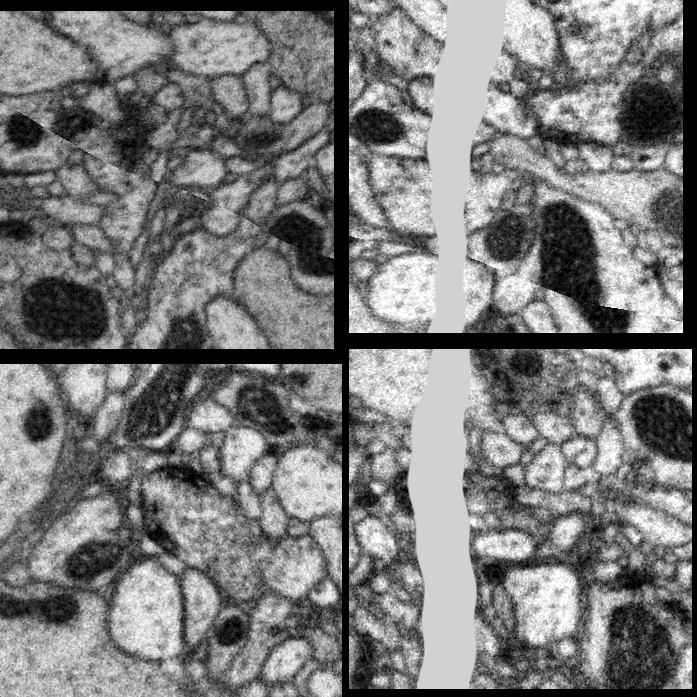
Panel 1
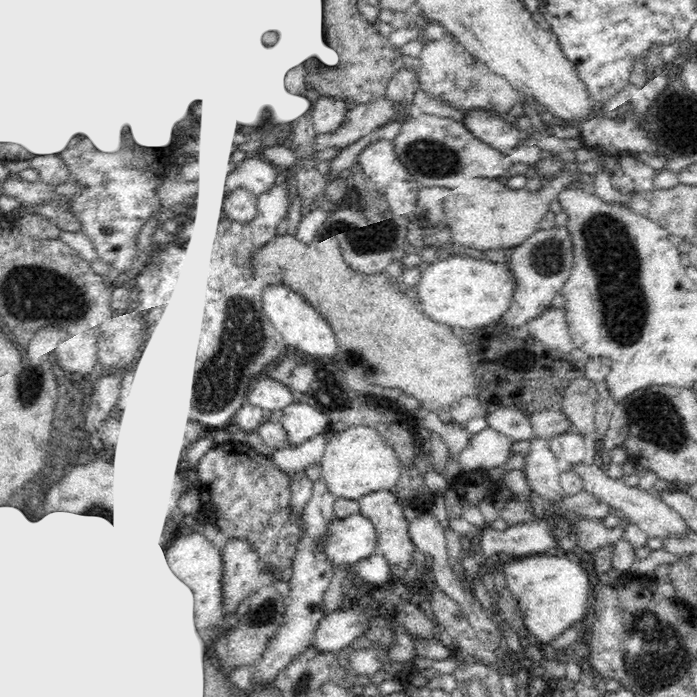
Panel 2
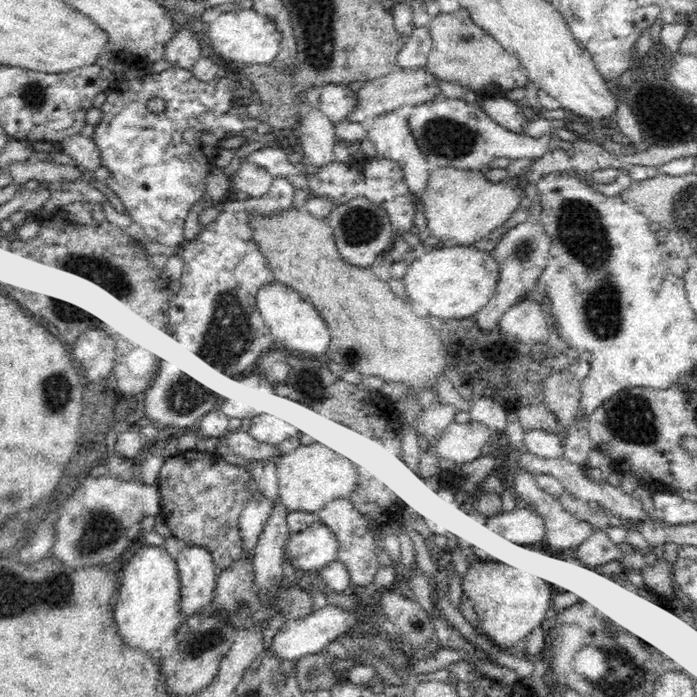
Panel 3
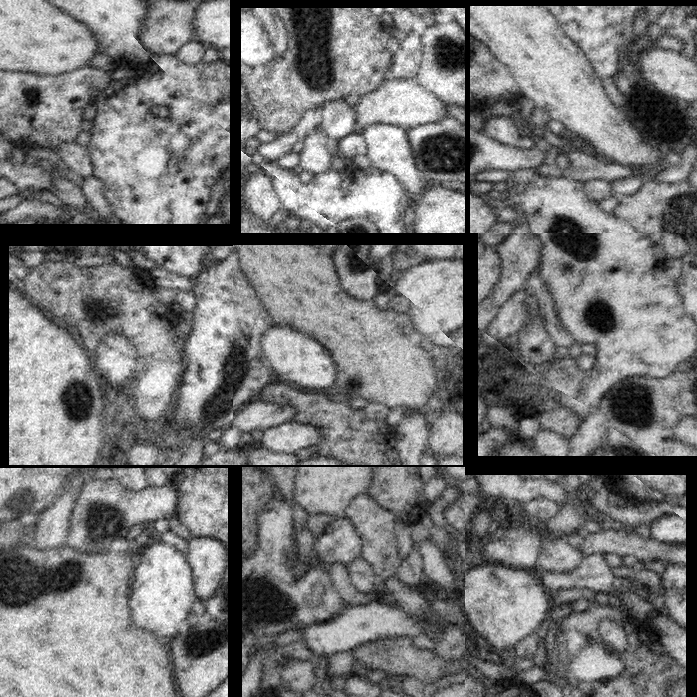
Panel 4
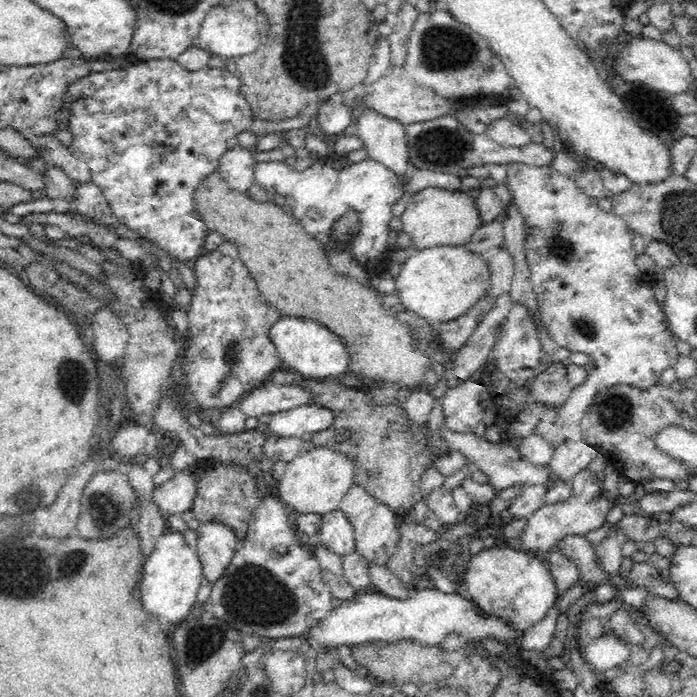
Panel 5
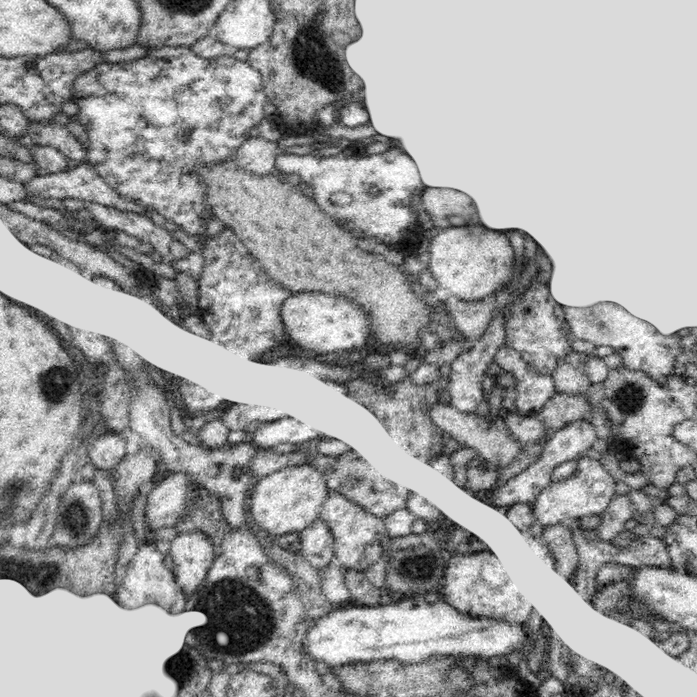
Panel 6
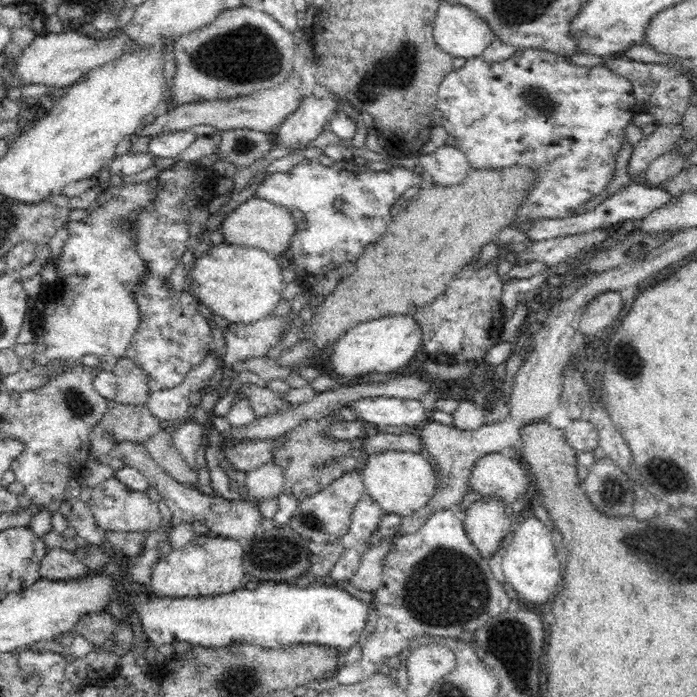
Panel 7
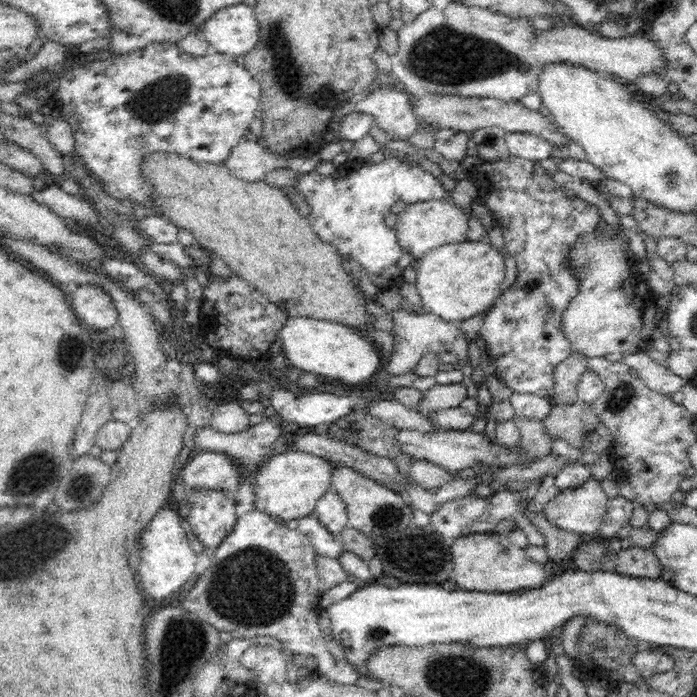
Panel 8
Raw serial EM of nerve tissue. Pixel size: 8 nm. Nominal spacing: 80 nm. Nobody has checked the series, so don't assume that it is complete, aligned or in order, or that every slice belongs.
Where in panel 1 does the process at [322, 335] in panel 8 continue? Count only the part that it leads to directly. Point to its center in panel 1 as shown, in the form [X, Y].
[242, 343]

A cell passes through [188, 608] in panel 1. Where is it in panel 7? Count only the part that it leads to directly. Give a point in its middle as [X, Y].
[486, 523]

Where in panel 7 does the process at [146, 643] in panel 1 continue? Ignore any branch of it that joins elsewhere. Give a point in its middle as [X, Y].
[530, 566]

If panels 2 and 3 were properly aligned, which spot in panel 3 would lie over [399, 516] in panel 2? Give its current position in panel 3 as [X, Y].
[358, 528]

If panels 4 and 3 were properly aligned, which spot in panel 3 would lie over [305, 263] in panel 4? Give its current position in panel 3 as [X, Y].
[306, 229]

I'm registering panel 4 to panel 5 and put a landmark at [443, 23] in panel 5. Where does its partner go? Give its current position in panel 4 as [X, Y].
[452, 29]

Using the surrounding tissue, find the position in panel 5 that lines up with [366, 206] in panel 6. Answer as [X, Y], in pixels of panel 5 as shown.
[343, 223]

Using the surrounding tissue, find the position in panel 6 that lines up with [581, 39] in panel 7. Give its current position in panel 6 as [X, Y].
[121, 30]

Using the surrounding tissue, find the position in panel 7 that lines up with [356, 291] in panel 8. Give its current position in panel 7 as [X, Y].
[340, 291]

